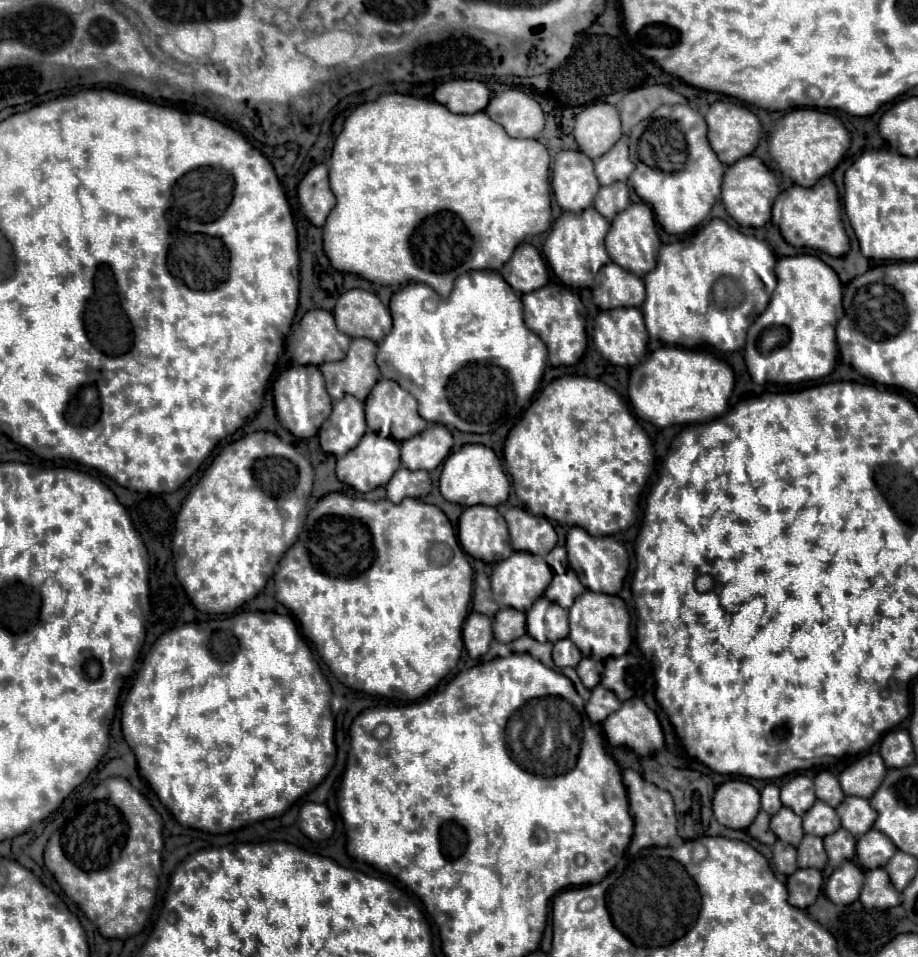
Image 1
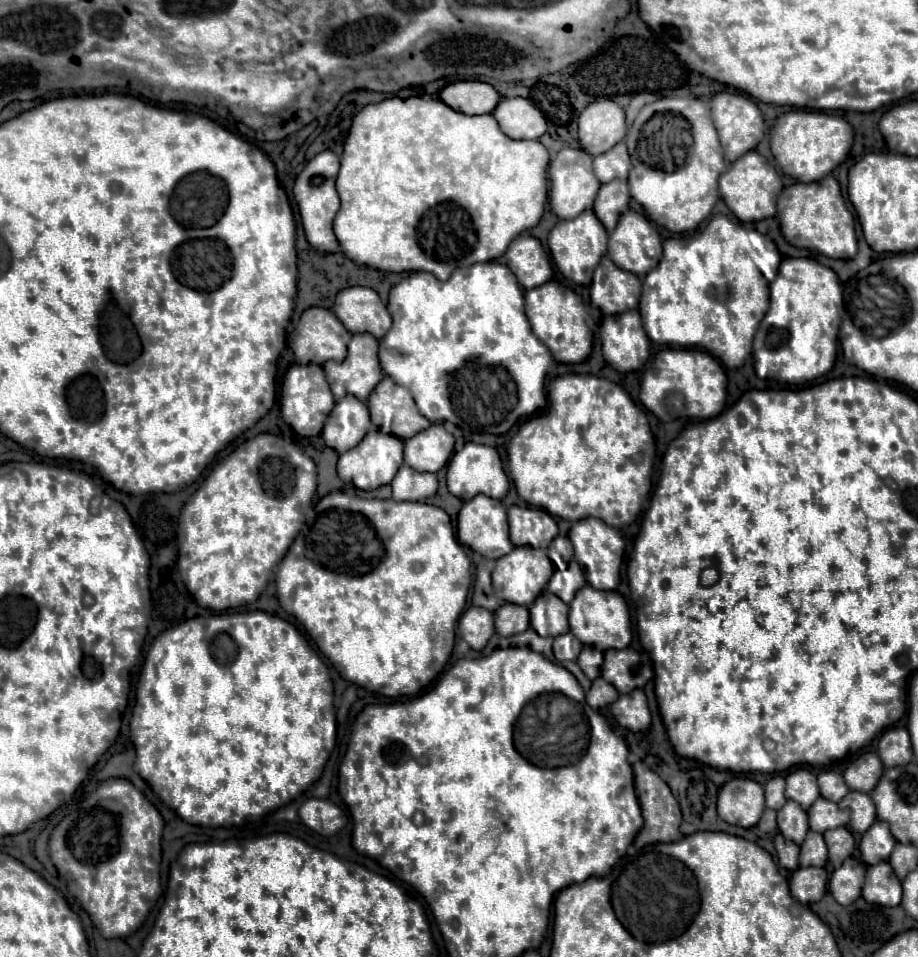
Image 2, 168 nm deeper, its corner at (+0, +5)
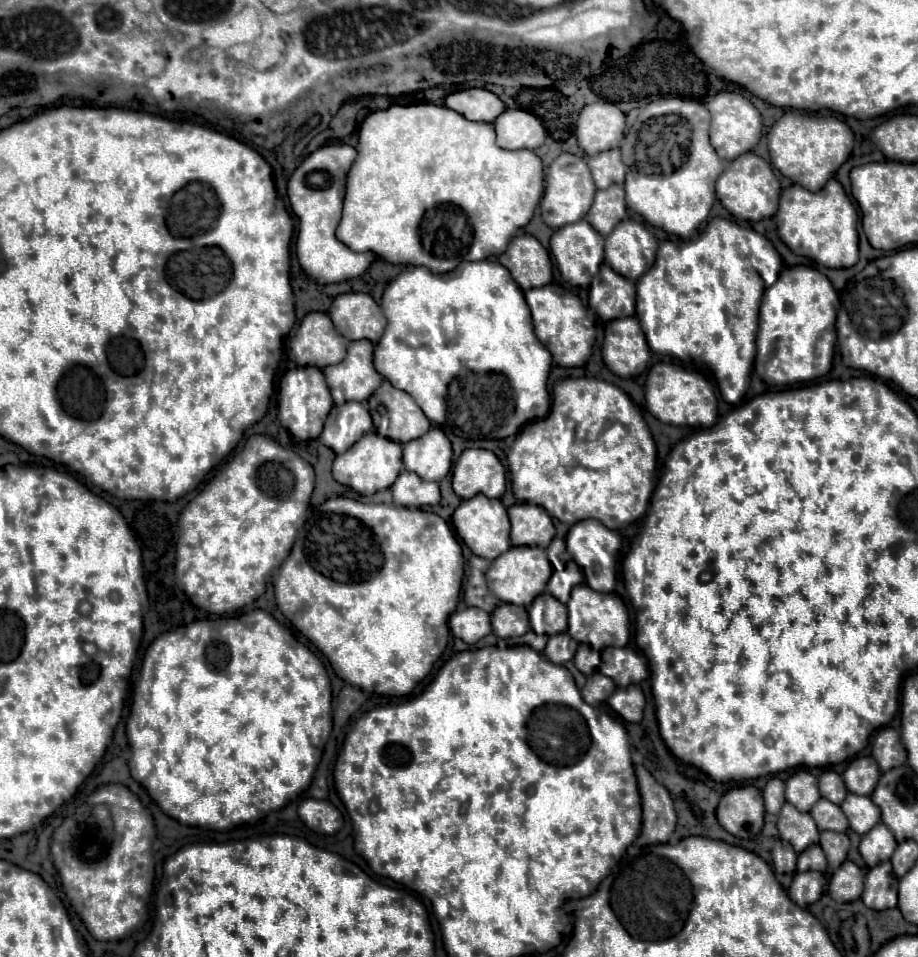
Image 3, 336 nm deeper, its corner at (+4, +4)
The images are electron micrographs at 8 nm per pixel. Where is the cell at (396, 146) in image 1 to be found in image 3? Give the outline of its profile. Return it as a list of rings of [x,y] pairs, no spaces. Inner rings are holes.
[[[416,104],[416,106],[390,106],[388,110],[378,110],[370,114],[362,128],[360,128],[360,142],[358,142],[358,158],[348,172],[346,180],[346,196],[344,196],[344,212],[342,220],[338,224],[336,236],[340,242],[344,242],[352,252],[374,252],[376,256],[392,262],[392,264],[414,264],[414,266],[426,266],[432,272],[450,272],[454,270],[462,260],[486,260],[500,256],[510,238],[516,234],[518,228],[526,226],[534,214],[534,208],[538,206],[544,192],[544,172],[542,162],[532,150],[504,150],[496,146],[496,132],[492,130],[492,124],[486,122],[468,122],[462,114],[456,114],[454,110],[448,110],[446,106],[438,104]]]

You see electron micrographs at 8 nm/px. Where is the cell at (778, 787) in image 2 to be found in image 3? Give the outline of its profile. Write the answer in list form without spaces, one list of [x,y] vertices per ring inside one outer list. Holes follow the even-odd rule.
[[[780,778],[768,780],[768,784],[766,784],[766,788],[764,788],[764,804],[766,804],[766,812],[778,814],[784,802],[786,802],[786,798],[784,798],[784,782],[782,782]]]

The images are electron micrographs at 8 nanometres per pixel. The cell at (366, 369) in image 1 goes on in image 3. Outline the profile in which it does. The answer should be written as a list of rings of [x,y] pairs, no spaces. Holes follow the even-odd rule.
[[[356,340],[348,344],[348,354],[340,364],[324,368],[324,376],[335,405],[348,400],[366,402],[380,386],[382,376],[372,366],[372,352],[372,342]]]

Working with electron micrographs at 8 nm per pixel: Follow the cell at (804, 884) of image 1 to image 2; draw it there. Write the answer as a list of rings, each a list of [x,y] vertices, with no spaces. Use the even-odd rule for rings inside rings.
[[[798,867],[790,879],[790,893],[800,903],[820,901],[826,891],[828,873],[822,867]]]

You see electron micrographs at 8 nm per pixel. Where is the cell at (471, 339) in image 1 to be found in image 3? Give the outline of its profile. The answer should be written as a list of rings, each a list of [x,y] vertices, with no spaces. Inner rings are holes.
[[[480,260],[480,262],[460,262],[460,266],[448,274],[432,274],[424,266],[408,266],[400,276],[396,276],[382,296],[382,310],[388,320],[386,330],[376,344],[374,350],[374,366],[380,376],[384,376],[392,386],[398,390],[404,390],[412,394],[416,404],[422,408],[426,418],[436,426],[448,426],[452,428],[452,434],[468,440],[488,440],[488,438],[508,438],[518,432],[522,424],[534,418],[544,418],[550,408],[550,396],[548,396],[548,374],[552,368],[552,356],[548,354],[546,346],[536,338],[532,330],[532,314],[528,314],[528,304],[524,302],[524,292],[516,282],[512,282],[512,276],[500,262],[496,260]]]

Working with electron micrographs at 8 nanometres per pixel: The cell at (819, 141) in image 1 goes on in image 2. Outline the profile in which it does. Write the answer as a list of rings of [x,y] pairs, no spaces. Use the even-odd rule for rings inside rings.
[[[794,109],[780,115],[770,134],[770,151],[780,169],[800,183],[812,183],[826,177],[850,155],[854,131],[846,119],[824,111]]]

